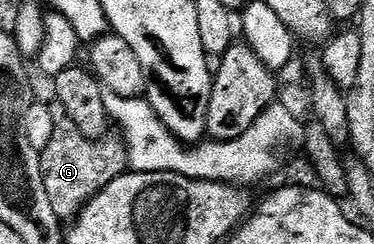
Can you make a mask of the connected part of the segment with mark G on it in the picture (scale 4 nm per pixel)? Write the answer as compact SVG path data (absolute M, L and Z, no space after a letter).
M79 130L72 131L65 136L55 135L48 148L42 152L44 185L57 217L64 222L78 217L107 184L129 171L128 150L120 140L119 144L116 140L93 138Z

